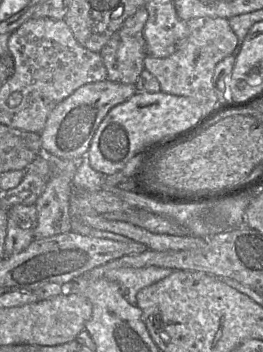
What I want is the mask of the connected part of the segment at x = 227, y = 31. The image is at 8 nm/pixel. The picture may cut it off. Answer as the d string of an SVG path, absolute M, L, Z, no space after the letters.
M195 17L186 21L187 38L170 56L156 58L146 55L144 67L159 81L161 91L193 99L202 108L202 115L211 113L221 103L215 93L213 75L216 65L233 54L237 46L237 36L229 20L223 17Z

